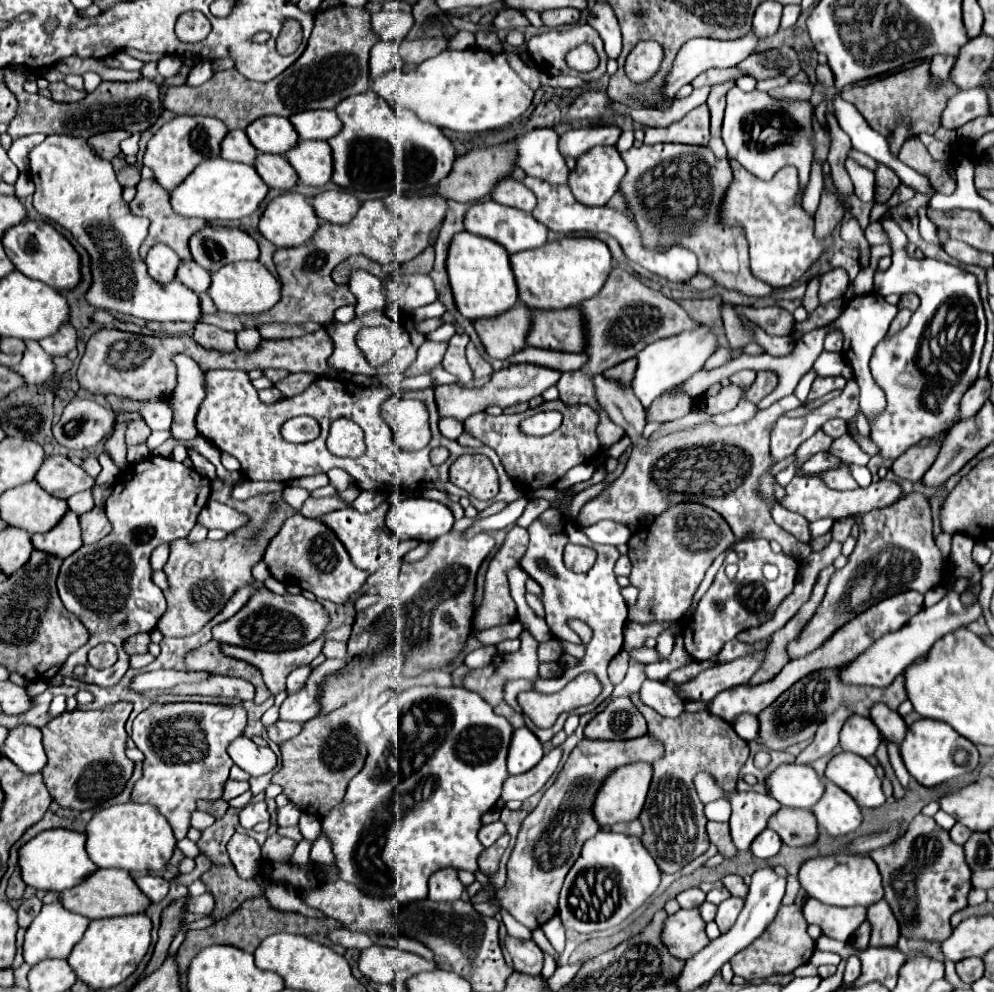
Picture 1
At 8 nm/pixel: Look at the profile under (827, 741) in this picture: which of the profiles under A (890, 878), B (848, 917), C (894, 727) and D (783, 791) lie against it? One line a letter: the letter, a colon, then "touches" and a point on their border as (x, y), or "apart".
A: apart
B: apart
C: apart
D: touches (801, 764)

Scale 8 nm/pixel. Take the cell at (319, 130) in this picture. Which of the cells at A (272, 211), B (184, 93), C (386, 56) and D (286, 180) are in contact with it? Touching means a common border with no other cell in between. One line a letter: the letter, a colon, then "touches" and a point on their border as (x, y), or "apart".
A: apart
B: touches (311, 109)
C: apart
D: apart

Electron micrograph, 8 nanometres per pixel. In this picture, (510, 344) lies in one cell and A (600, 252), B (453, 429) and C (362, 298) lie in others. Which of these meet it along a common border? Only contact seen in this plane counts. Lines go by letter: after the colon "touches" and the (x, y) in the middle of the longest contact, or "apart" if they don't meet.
A: touches (526, 305)
B: apart
C: apart

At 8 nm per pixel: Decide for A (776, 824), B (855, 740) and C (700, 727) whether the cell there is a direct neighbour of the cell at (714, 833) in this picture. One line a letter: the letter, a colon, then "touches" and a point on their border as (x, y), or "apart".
A: apart
B: apart
C: touches (707, 833)

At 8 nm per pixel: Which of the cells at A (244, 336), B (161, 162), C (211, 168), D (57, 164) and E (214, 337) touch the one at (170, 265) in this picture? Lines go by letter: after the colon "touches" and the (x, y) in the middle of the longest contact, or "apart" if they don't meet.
A: apart
B: apart
C: apart
D: touches (153, 278)
E: apart

